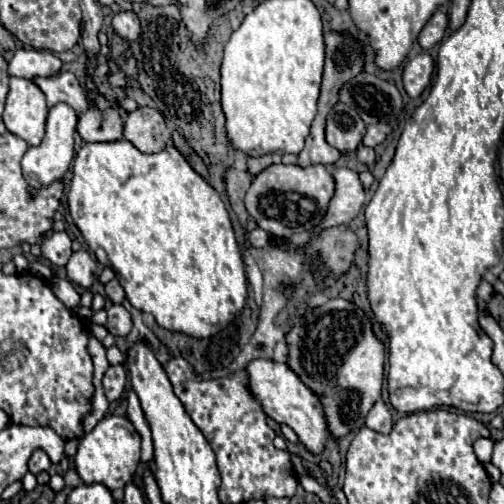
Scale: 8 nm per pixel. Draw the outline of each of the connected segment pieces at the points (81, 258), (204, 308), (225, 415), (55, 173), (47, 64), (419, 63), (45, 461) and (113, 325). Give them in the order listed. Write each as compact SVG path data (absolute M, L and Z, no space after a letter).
M84 249L72 253L72 257L70 257L68 265L66 265L70 281L78 283L80 287L86 287L86 289L94 283L96 269L98 269L96 259L88 251L84 251Z
M124 139L116 143L84 143L76 155L74 169L68 193L70 215L96 259L114 269L132 307L152 313L160 327L196 339L212 337L240 313L248 297L248 285L230 215L214 187L190 167L172 143L152 155L140 153Z
M172 359L166 367L170 383L174 385L174 393L182 401L186 413L194 421L194 425L206 435L210 447L218 457L218 465L222 471L222 489L220 501L222 503L246 503L250 499L264 499L264 497L288 497L292 499L298 487L298 477L294 475L294 467L290 461L288 451L280 451L272 445L274 433L268 425L268 417L262 405L254 399L250 391L250 381L246 371L236 371L232 377L226 379L212 379L212 381L198 381L190 363L184 359Z
M56 103L48 111L46 135L38 147L26 151L22 159L22 173L32 187L46 187L56 179L62 179L74 159L74 131L78 125L78 113L68 103Z
M18 49L8 63L8 73L16 77L32 79L36 75L52 77L58 75L62 69L62 61L52 51L38 51L38 49Z
M420 53L420 55L406 61L402 81L404 81L406 93L412 99L420 97L424 87L430 83L432 71L434 71L434 61L432 61L432 57L428 53Z
M34 451L32 453L32 457L30 457L30 461L28 461L28 469L30 469L30 473L34 473L34 475L38 475L38 473L42 473L42 471L48 471L50 469L50 459L48 459L48 455L44 453L44 451Z
M110 303L106 307L106 311L108 311L108 325L106 325L106 329L114 337L128 337L130 329L132 329L130 313L122 305L114 305L114 303Z

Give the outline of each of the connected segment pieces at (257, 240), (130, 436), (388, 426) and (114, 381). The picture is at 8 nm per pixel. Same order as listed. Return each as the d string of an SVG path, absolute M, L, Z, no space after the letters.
M256 227L254 231L250 231L250 233L248 233L248 239L250 239L250 243L252 243L254 247L266 247L266 245L268 245L270 235L268 235L264 229Z
M110 415L104 417L90 433L80 439L78 453L74 457L76 471L86 485L104 483L110 491L122 489L126 483L132 481L140 467L140 435L126 417Z
M380 399L374 403L374 407L370 409L368 417L366 417L366 427L378 431L378 433L388 433L392 431L392 413L386 407L386 403Z
M110 365L108 371L104 373L104 391L108 401L116 401L122 397L126 389L126 367L120 365Z

